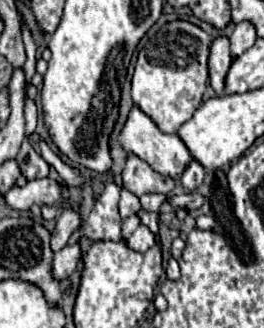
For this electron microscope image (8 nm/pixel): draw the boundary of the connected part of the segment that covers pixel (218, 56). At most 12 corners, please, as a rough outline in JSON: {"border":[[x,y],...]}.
{"border":[[214,39],[210,47],[210,85],[224,93],[226,73],[232,65],[230,41]]}

